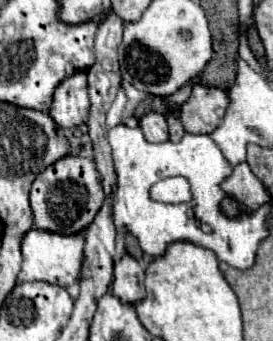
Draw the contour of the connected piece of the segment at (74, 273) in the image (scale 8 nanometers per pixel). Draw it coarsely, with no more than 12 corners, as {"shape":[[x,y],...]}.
{"shape":[[32,228],[18,282],[80,278],[84,234]]}

